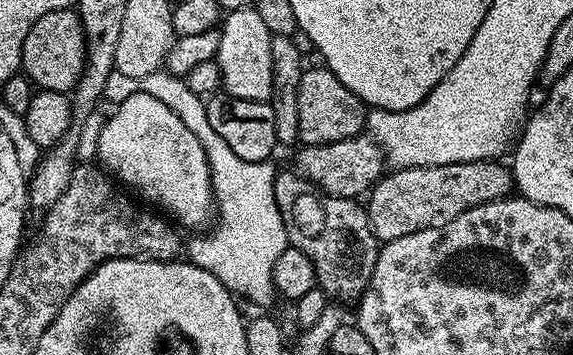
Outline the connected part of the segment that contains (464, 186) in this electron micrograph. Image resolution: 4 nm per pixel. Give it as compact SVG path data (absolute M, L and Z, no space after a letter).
M489 160L393 169L385 173L367 195L370 228L377 239L385 243L398 240L398 236L410 236L410 232L438 228L454 220L454 216L462 216L462 212L478 208L478 204L507 198L513 193L514 183L511 169L502 163L500 160Z

